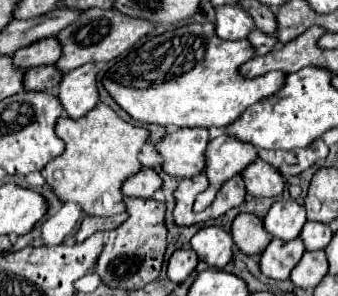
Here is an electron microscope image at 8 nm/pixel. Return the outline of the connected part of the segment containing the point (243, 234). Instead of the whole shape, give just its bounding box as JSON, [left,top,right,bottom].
[232,213,272,255]

